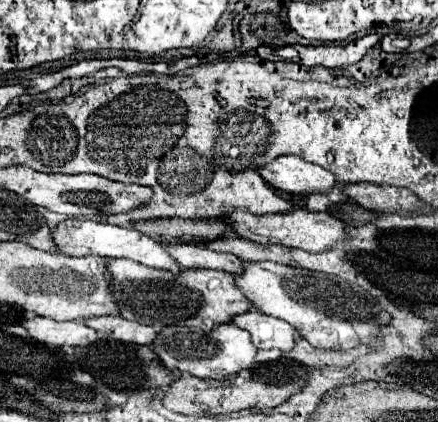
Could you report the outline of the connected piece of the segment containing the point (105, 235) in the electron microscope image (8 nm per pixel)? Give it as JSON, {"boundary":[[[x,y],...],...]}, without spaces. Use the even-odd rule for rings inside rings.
{"boundary":[[[67,218],[65,222],[59,222],[51,230],[51,240],[55,242],[57,250],[65,256],[103,256],[103,258],[129,258],[135,262],[141,262],[151,268],[163,268],[171,272],[179,272],[179,264],[163,250],[163,244],[155,242],[153,238],[131,230],[131,228],[121,228],[121,226],[111,226],[111,224],[101,224],[95,220],[77,220],[77,218]]]}

